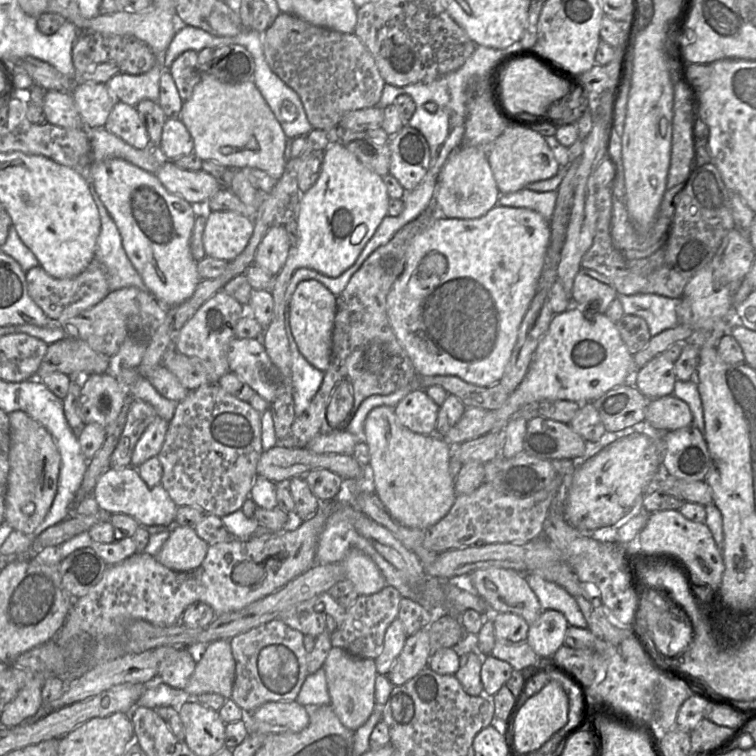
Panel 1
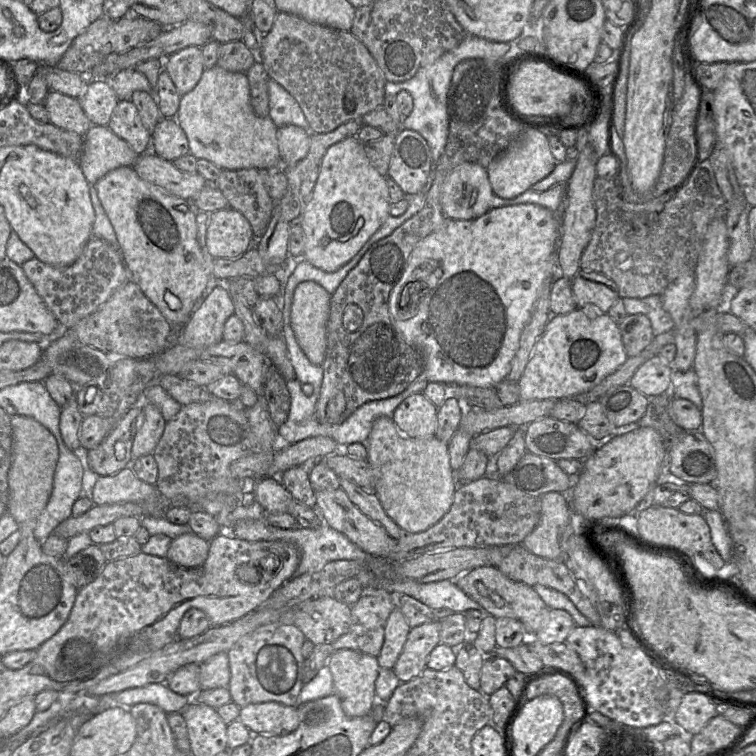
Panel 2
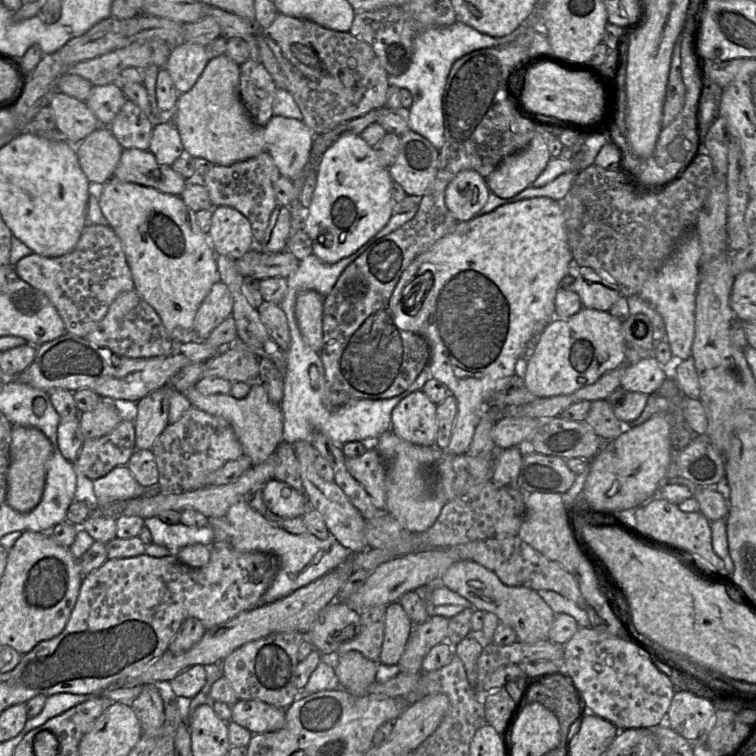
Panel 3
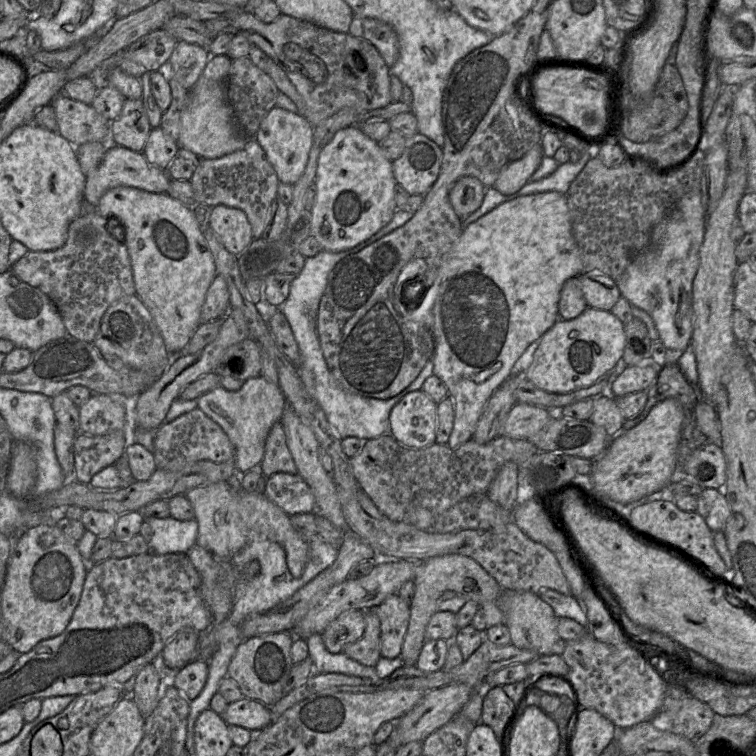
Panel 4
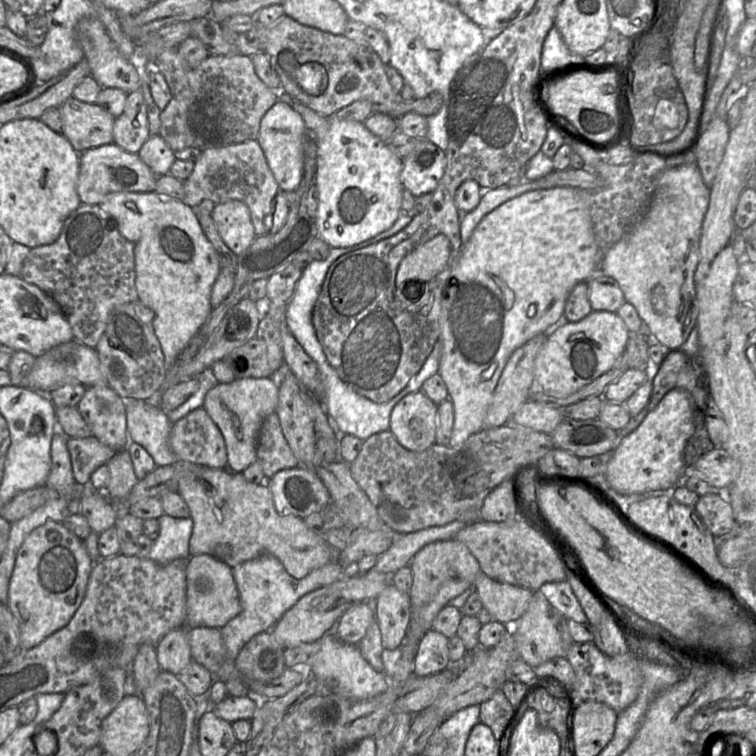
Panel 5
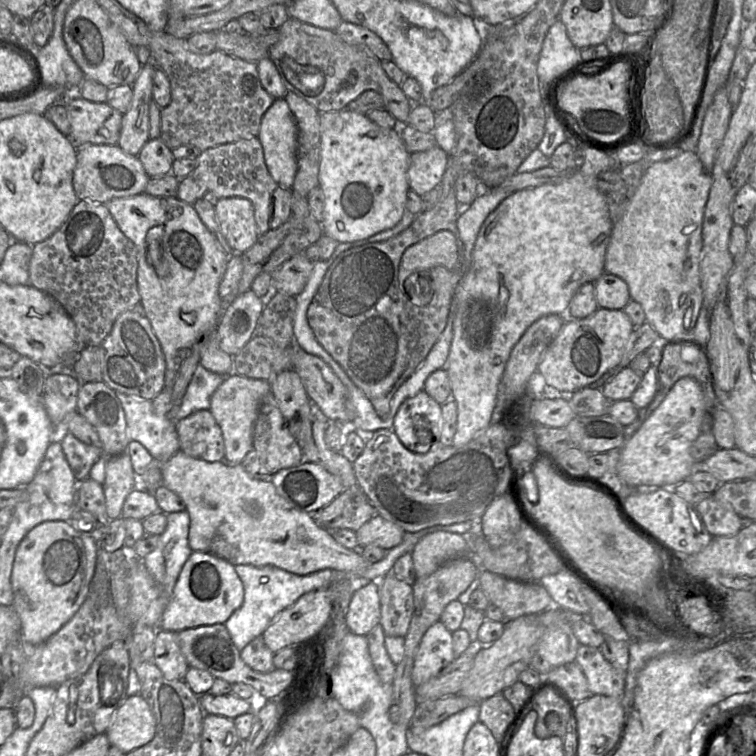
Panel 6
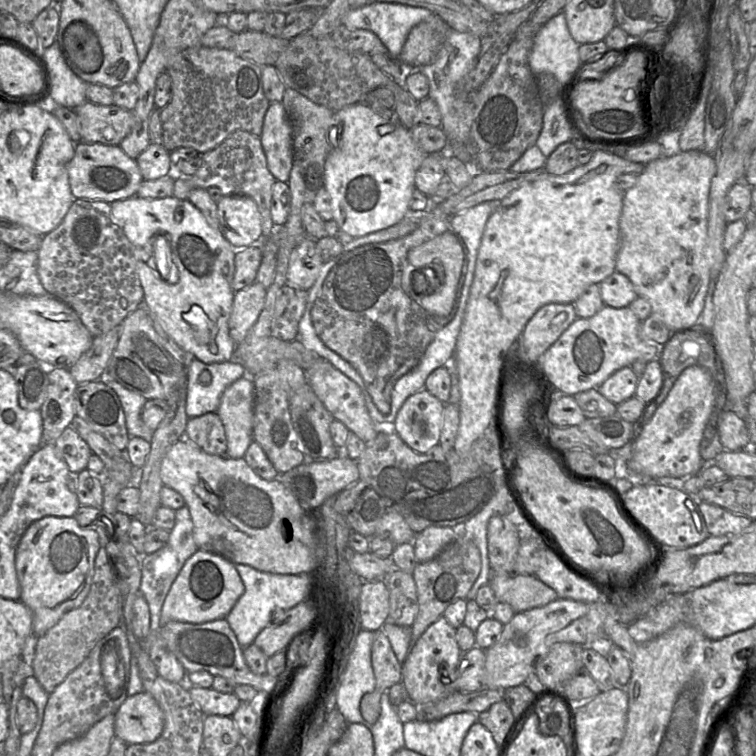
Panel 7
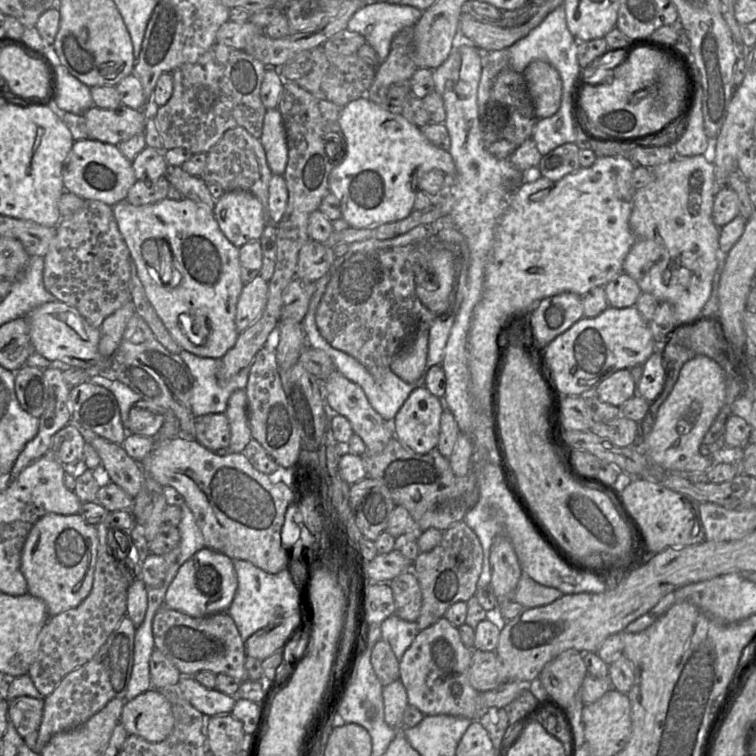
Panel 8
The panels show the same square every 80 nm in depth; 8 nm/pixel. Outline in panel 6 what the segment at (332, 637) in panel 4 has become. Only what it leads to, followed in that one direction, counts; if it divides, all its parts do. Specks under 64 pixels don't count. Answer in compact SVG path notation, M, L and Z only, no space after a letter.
M362 581L356 585L346 613L346 624L353 634L366 636L380 623L378 583Z

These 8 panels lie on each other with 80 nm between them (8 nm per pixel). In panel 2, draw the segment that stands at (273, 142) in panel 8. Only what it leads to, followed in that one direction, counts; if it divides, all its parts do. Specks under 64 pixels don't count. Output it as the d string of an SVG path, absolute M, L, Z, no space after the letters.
M289 124L279 127L277 141L283 166L293 166L309 151L311 131Z

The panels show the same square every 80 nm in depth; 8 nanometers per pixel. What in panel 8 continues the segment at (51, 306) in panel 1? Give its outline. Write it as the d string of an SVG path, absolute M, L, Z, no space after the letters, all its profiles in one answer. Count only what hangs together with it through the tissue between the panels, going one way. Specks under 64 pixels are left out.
M85 200L80 210L61 218L44 256L43 271L44 286L58 301L76 308L90 325L100 329L105 318L132 300L130 276L130 251L119 231L112 206L99 200Z

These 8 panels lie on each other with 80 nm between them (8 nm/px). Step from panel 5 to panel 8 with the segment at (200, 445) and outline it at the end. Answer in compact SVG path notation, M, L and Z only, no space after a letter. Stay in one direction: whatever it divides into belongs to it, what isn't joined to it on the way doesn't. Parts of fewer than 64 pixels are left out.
M225 413L197 417L195 431L195 440L210 451L229 447L231 432Z

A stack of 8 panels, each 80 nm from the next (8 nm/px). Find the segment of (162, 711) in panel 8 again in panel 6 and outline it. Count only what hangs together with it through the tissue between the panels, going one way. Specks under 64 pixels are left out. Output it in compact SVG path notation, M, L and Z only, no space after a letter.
M133 695L113 714L106 731L112 746L124 754L150 742L156 730L155 717L145 699Z

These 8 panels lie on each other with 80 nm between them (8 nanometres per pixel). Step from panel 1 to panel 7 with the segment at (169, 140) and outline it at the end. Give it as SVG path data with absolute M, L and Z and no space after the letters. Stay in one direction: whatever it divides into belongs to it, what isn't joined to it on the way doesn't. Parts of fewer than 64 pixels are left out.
M150 143L137 157L136 163L144 180L156 180L174 172L170 152L162 144Z

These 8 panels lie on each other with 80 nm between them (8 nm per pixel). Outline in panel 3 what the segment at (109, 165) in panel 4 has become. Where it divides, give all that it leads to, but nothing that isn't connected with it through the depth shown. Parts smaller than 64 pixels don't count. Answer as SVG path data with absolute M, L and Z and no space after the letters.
M124 149L113 178L180 196L187 180L171 166L159 164L150 151Z

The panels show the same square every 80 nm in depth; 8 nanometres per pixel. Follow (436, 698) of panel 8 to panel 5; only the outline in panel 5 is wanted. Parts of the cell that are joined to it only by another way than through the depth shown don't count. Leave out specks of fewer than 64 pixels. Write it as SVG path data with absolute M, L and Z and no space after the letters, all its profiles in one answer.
M433 629L429 630L418 644L414 674L419 677L430 676L449 665L449 638Z

